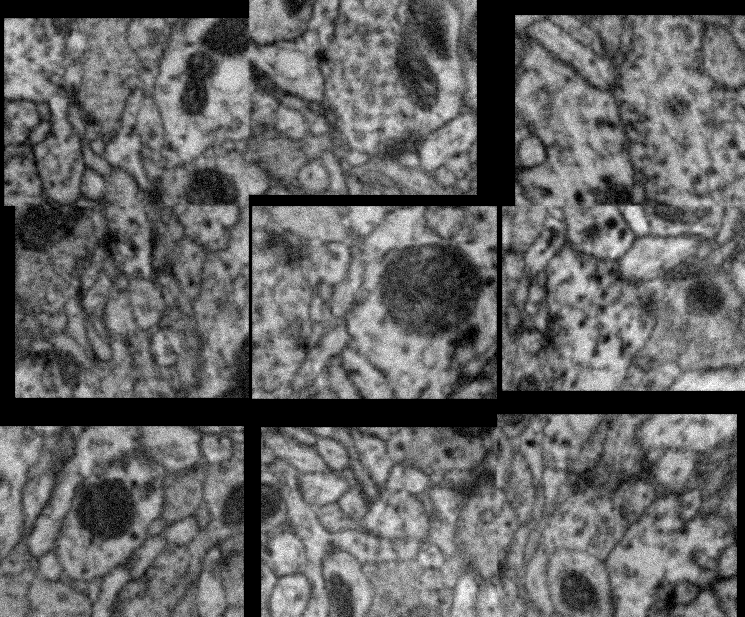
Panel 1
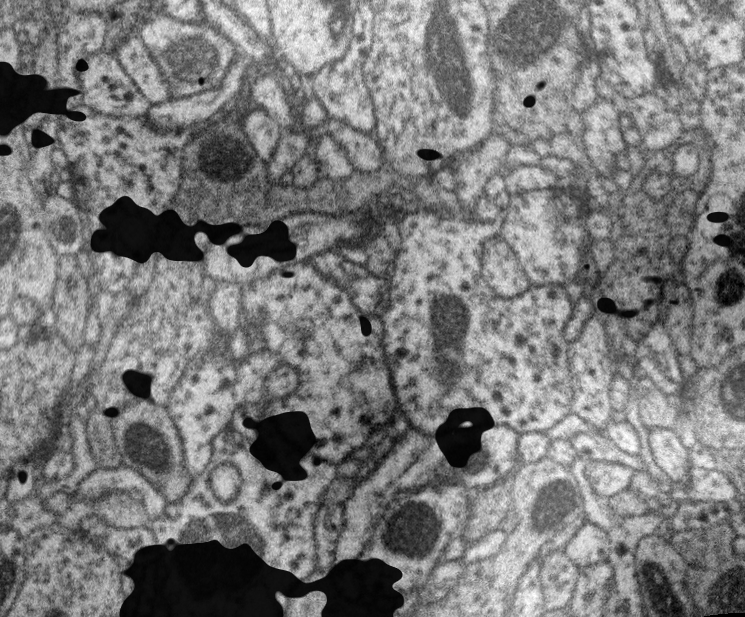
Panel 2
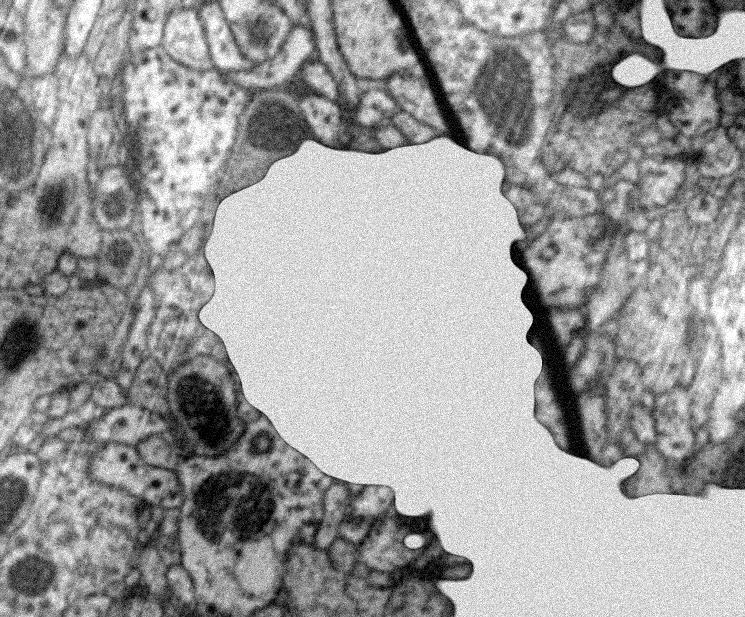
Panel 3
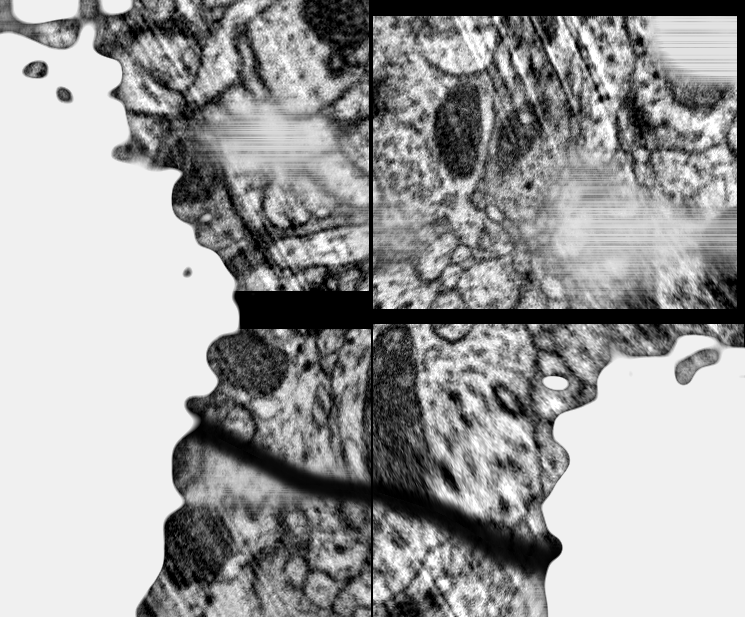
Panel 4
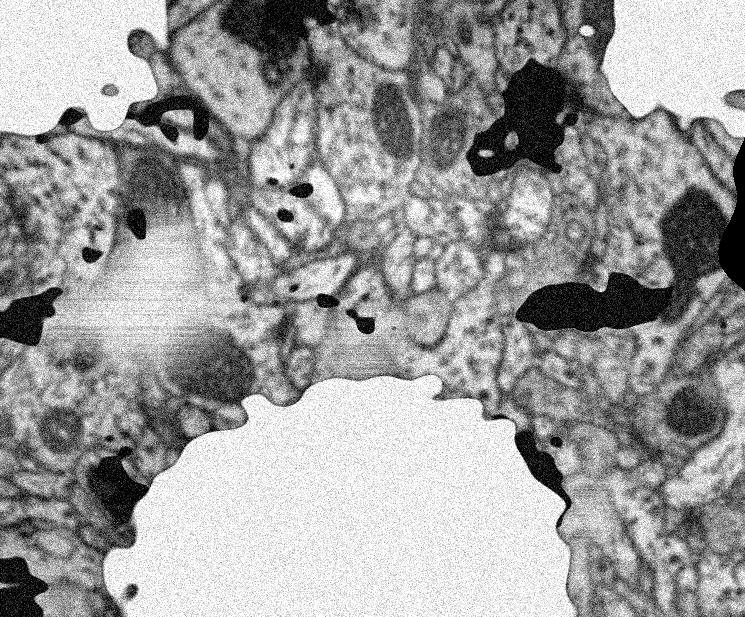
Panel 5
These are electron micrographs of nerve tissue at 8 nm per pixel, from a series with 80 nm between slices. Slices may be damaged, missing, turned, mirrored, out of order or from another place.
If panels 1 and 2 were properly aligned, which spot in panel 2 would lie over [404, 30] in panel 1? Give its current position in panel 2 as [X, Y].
[436, 30]

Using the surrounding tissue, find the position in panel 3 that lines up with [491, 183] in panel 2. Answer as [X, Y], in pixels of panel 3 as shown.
[536, 207]

